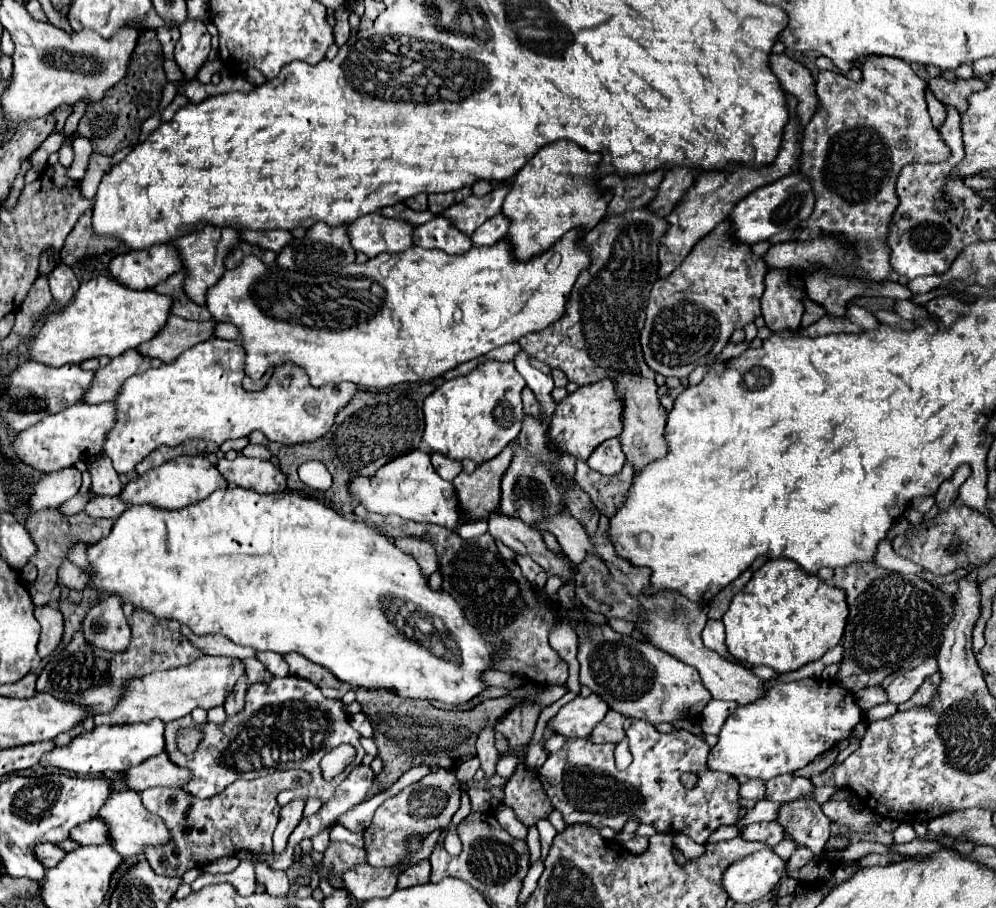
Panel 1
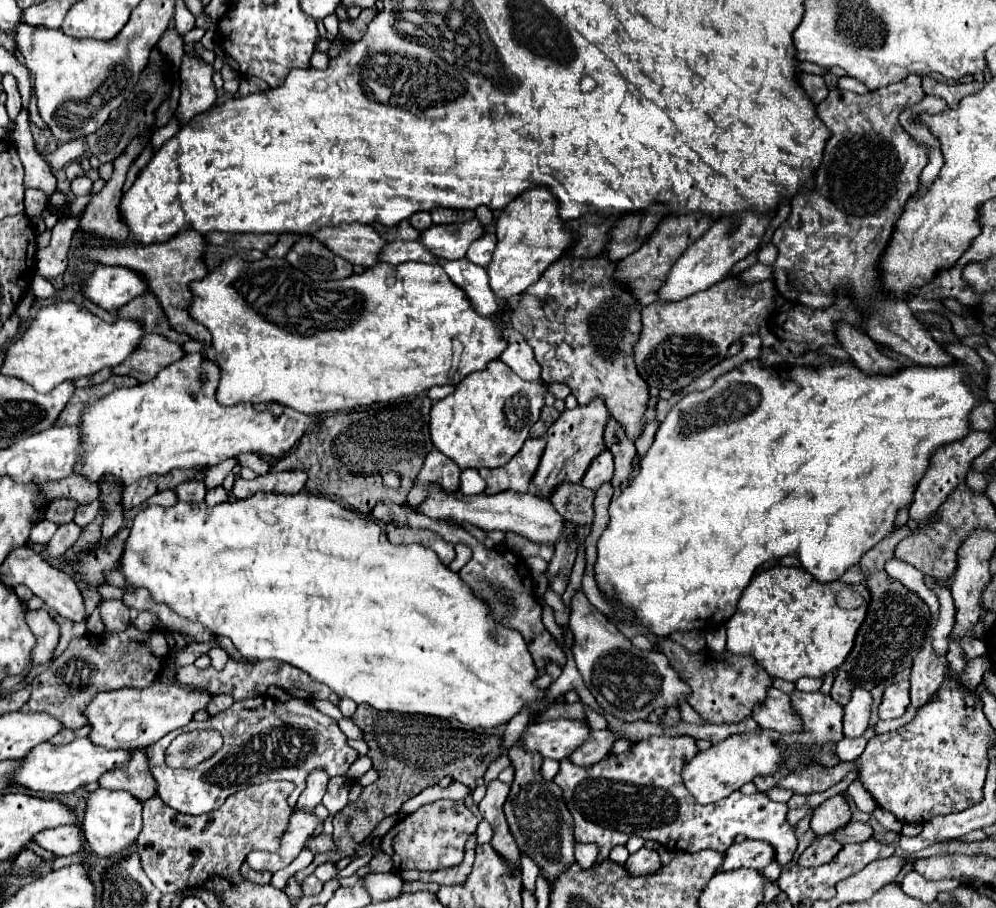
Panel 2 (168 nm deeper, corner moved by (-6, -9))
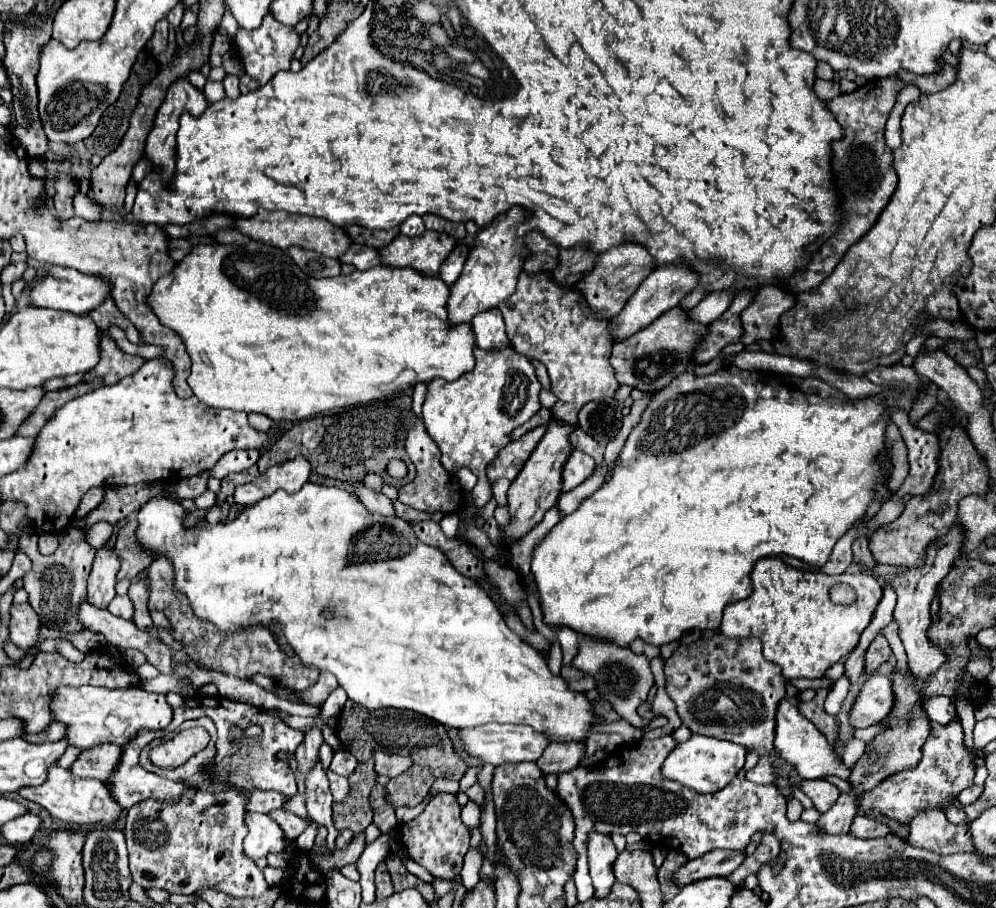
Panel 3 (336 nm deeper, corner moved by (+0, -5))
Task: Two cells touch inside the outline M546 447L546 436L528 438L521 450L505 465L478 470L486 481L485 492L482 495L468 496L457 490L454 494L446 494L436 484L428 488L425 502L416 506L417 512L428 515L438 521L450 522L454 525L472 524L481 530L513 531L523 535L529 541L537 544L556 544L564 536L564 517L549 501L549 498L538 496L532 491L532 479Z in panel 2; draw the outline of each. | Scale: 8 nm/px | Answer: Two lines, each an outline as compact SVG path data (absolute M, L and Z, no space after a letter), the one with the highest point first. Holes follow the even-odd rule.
M546 436L528 438L521 450L505 465L478 470L486 481L485 495L495 495L501 491L512 490L517 493L532 491L532 479L546 447Z
M431 484L427 494L425 502L416 506L415 510L438 521L445 520L458 526L472 524L486 531L513 531L529 541L552 546L564 536L564 517L555 510L549 498L538 496L534 491L521 494L506 490L495 495L468 496L461 493L461 490L455 491L454 494L446 494L436 484Z

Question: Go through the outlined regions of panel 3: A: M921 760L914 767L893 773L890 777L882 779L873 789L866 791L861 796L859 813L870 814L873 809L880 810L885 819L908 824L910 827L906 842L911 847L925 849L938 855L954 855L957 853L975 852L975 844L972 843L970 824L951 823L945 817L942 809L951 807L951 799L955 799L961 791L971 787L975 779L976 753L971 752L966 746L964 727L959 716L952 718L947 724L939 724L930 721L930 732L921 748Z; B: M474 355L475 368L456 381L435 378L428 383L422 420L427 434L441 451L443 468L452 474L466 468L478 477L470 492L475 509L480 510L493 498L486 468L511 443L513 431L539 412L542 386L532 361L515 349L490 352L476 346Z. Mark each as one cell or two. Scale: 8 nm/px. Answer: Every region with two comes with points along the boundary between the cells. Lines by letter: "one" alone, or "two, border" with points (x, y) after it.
A: two, border (941, 810), (939, 808), (924, 809), (907, 823)
B: one

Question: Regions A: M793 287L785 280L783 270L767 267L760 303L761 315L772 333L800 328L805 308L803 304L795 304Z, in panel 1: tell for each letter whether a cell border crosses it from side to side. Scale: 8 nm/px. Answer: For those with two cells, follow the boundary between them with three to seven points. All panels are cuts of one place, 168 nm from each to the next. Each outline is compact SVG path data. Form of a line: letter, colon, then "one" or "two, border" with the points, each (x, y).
A: one

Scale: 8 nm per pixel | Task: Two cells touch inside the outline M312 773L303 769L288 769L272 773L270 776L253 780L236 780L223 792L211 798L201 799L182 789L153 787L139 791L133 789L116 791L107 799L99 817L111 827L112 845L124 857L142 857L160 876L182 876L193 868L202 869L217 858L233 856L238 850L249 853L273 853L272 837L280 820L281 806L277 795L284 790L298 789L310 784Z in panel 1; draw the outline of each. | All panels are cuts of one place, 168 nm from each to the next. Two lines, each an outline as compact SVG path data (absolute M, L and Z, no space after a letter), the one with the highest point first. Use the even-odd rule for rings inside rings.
M288 769L272 773L270 776L253 780L236 780L223 792L211 798L201 799L182 789L169 787L147 788L140 793L143 805L149 812L157 814L167 824L172 832L171 843L165 846L150 847L145 852L144 859L151 865L154 872L160 876L182 876L193 868L202 869L206 864L217 858L233 856L238 850L248 850L249 853L273 853L272 837L280 820L281 806L277 802L277 795L284 790L298 789L310 784L312 773L303 769Z
M129 789L113 792L102 810L99 810L99 817L111 827L112 845L124 858L130 856L143 858L150 847L159 848L171 843L171 830L160 816L145 808L139 791Z

